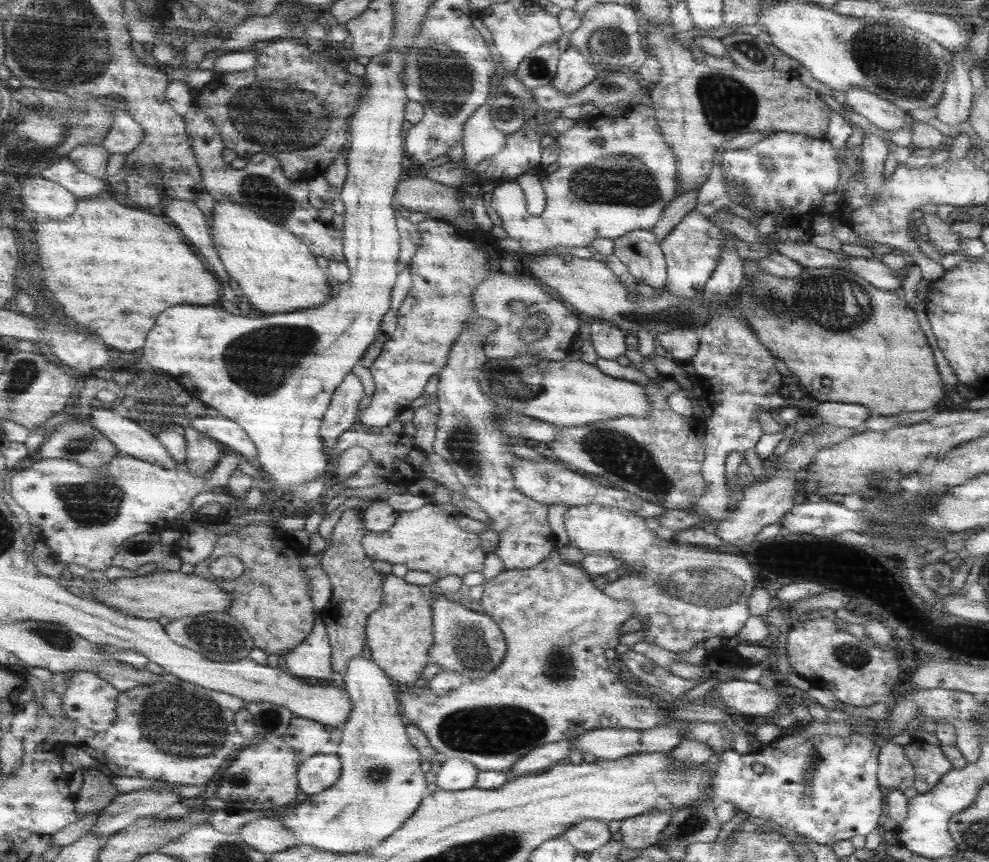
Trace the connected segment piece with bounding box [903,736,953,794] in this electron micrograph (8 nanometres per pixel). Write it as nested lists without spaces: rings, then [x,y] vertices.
[[[913,736],[913,742],[903,746],[905,756],[909,758],[913,772],[915,772],[915,790],[919,794],[925,794],[933,790],[943,776],[947,776],[949,770],[953,770],[951,762],[943,754],[939,746],[931,746],[921,742],[917,736]]]

